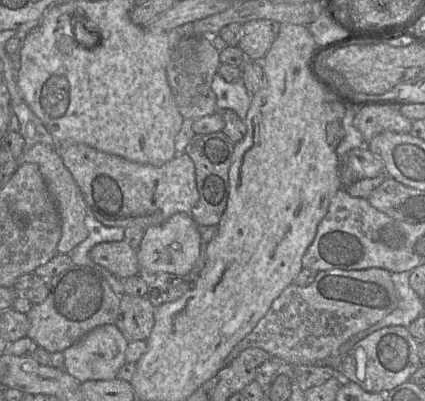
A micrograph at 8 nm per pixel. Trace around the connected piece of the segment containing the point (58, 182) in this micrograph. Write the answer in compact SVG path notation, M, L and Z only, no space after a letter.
M37 143L32 147L26 147L25 144L25 151L16 160L18 160L18 167L22 163L35 163L38 165L61 219L61 238L57 244L57 252L59 254L68 254L88 236L88 230L84 224L84 219L87 215L87 205L80 188L70 171L65 167L56 146Z

